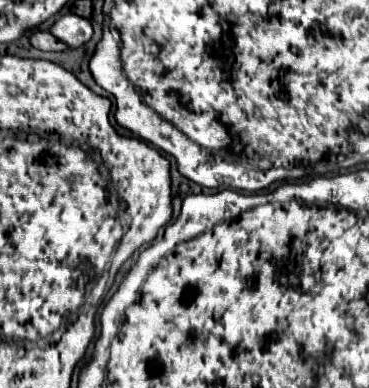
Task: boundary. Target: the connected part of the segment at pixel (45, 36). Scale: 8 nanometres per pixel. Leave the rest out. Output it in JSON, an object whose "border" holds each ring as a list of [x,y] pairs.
{"border":[[[35,30],[29,38],[31,46],[37,48],[37,50],[43,50],[43,52],[59,52],[59,50],[65,50],[67,44],[63,44],[61,40],[57,40],[49,30]]]}

